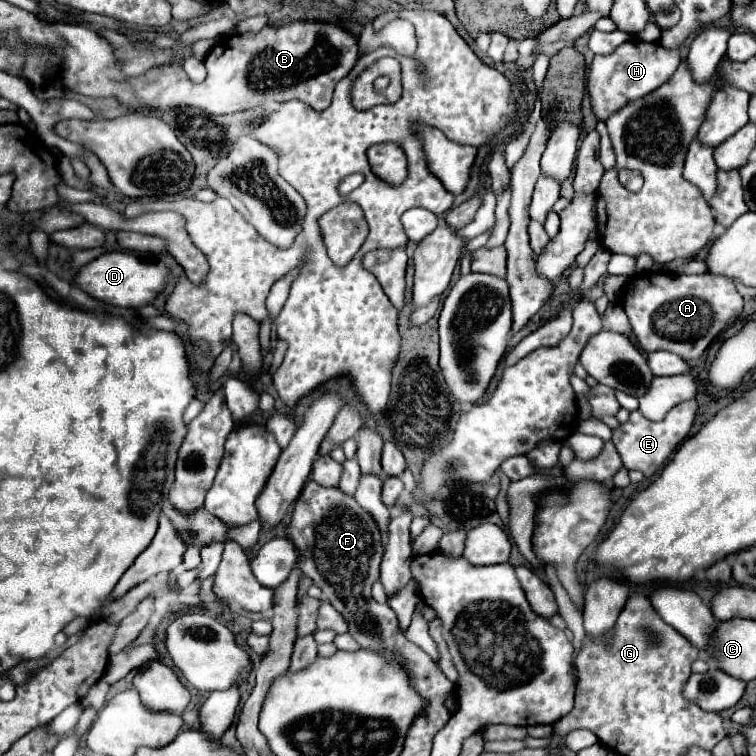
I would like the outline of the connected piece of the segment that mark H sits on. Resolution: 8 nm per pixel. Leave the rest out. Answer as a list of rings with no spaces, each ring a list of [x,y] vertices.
[[[629,40],[617,46],[607,56],[595,56],[589,68],[589,96],[593,112],[599,120],[607,120],[609,114],[621,110],[625,102],[639,98],[641,94],[649,94],[657,86],[665,84],[681,62],[677,48],[667,48],[661,42],[643,42],[643,40]]]

